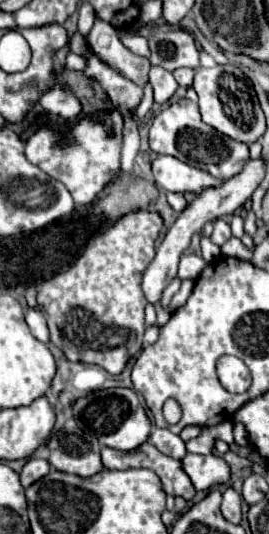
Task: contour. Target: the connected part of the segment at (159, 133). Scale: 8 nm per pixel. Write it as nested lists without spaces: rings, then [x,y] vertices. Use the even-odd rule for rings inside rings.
[[[179,99],[177,103],[171,103],[153,119],[153,125],[149,129],[149,147],[159,155],[173,155],[191,167],[207,171],[221,181],[231,179],[239,171],[243,171],[249,159],[249,147],[245,143],[219,135],[213,127],[207,127],[199,115],[197,103],[189,99]]]

